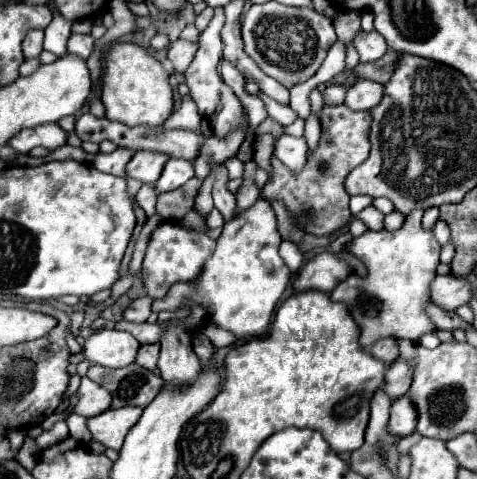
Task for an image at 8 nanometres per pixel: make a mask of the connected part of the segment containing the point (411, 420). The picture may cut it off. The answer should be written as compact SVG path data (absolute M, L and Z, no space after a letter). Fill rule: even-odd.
M405 394L401 398L395 398L391 406L391 420L389 420L389 432L397 434L399 438L409 436L417 426L417 410L413 406L413 400Z

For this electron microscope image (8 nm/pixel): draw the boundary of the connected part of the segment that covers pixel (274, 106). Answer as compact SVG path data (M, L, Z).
M261 94L261 100L265 102L265 108L267 108L269 118L273 118L275 122L279 122L281 126L289 126L297 118L297 114L289 106L281 106L279 102L273 102L273 98Z

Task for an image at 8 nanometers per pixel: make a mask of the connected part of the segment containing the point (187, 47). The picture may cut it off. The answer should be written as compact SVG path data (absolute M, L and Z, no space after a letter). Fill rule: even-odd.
M189 40L173 42L167 50L167 58L171 60L173 70L183 74L187 70L187 66L191 64L191 60L195 58L197 50L199 50L199 42L189 42Z

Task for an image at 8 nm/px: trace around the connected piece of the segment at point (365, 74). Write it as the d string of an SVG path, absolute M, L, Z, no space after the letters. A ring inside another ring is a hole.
M389 50L383 58L379 58L379 62L357 64L357 68L355 68L357 78L365 78L365 80L373 80L373 82L385 84L385 82L389 82L389 78L393 76L399 58L401 58L399 52L391 52L391 50Z

